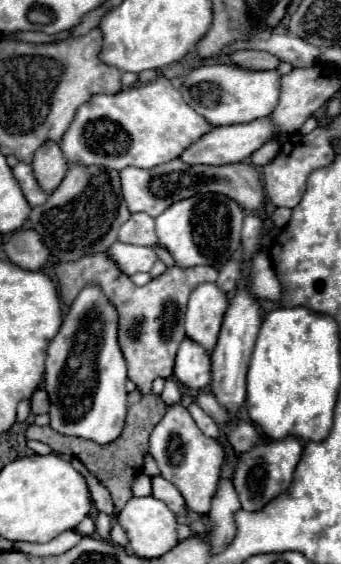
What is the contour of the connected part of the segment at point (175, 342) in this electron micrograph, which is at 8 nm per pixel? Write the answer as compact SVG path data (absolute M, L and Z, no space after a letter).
M97 252L97 254L81 256L75 262L59 264L57 278L65 304L71 304L79 294L79 290L89 282L97 282L103 288L105 296L109 296L109 300L117 304L117 310L121 312L119 340L127 360L129 378L137 384L137 388L141 388L141 392L149 392L157 376L161 378L173 376L175 354L181 340L185 338L183 314L193 284L215 282L217 274L213 266L191 266L191 268L171 266L161 276L153 278L147 286L135 286L131 278L117 268L117 264L109 258L107 252Z

